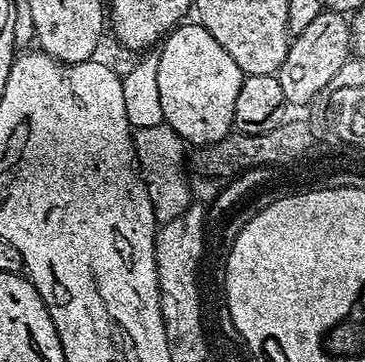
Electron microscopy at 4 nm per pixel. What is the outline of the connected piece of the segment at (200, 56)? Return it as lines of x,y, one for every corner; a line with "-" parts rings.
199,23
188,24
177,25
159,46
158,92
162,95
164,124
172,128
189,146
199,147
212,145
233,132
234,102
238,100
238,91
246,75
238,67
238,63
230,59
230,54
218,44
218,39
210,35
210,31
206,31

